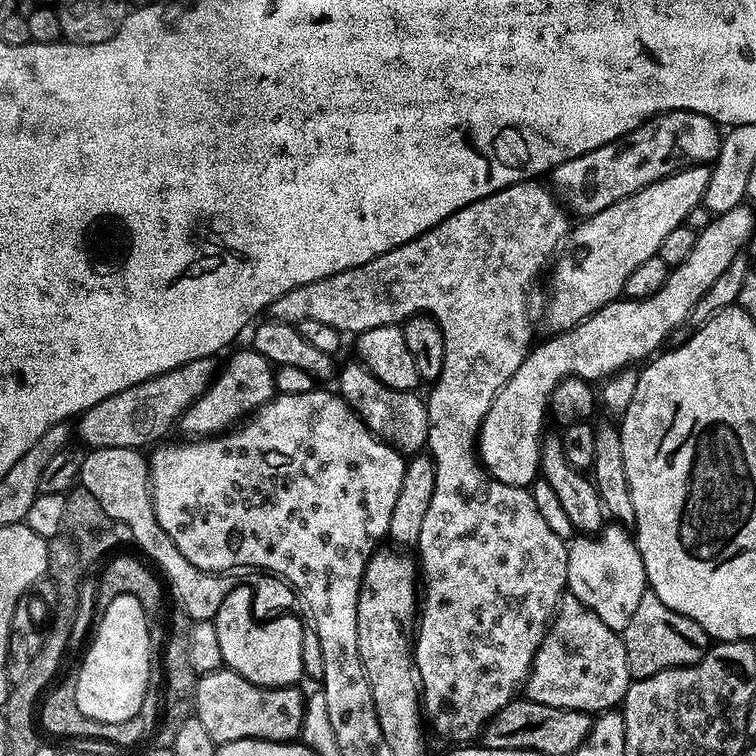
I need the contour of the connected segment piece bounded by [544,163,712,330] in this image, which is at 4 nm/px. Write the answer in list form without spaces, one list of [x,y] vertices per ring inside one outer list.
[[[707,163],[687,165],[679,172],[672,172],[606,206],[606,210],[581,219],[580,225],[571,229],[562,251],[550,268],[552,281],[548,284],[548,292],[552,297],[548,300],[544,320],[552,330],[581,324],[587,316],[611,300],[621,299],[626,278],[630,278],[630,274],[634,274],[646,258],[657,255],[666,234],[681,227],[687,221],[690,210],[702,203],[711,173]]]

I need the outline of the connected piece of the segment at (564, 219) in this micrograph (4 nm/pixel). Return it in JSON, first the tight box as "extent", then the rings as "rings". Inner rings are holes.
{"extent":[266,178,570,742],"rings":[[[536,178],[519,180],[517,184],[506,186],[481,200],[475,200],[472,204],[460,208],[454,215],[446,217],[438,226],[434,226],[428,232],[423,232],[420,236],[415,236],[410,242],[406,242],[389,252],[383,252],[381,256],[376,256],[362,266],[354,266],[350,270],[342,270],[333,276],[322,278],[318,282],[298,286],[294,290],[282,294],[266,309],[267,315],[278,322],[298,326],[306,318],[314,318],[314,322],[326,322],[326,326],[334,326],[341,334],[348,334],[348,332],[359,334],[387,324],[400,326],[411,316],[421,314],[431,316],[442,330],[444,374],[438,381],[440,396],[427,397],[426,400],[428,406],[426,452],[436,463],[436,481],[434,482],[434,494],[430,498],[430,510],[426,510],[426,519],[422,521],[422,534],[418,534],[418,542],[414,546],[415,555],[418,557],[418,572],[422,577],[422,607],[419,609],[418,623],[414,628],[412,659],[422,693],[422,711],[427,723],[430,725],[431,731],[433,728],[438,735],[452,740],[448,742],[475,741],[472,739],[475,736],[477,739],[483,733],[484,727],[521,691],[524,681],[528,678],[528,673],[532,671],[532,663],[536,657],[538,646],[543,642],[544,635],[548,633],[548,625],[551,624],[552,617],[556,614],[568,583],[568,544],[565,537],[554,534],[554,530],[550,530],[550,526],[546,526],[542,514],[538,514],[538,506],[534,506],[534,498],[528,488],[515,488],[509,484],[498,482],[485,470],[478,455],[480,427],[498,394],[498,390],[502,390],[502,386],[506,386],[506,382],[510,382],[514,370],[518,370],[518,366],[522,366],[522,362],[534,344],[534,339],[532,340],[532,316],[528,313],[528,291],[535,286],[536,279],[543,272],[545,275],[546,269],[553,263],[558,249],[565,243],[570,232],[569,213],[562,207],[561,201],[554,195],[553,189],[548,186],[543,188],[540,183],[541,181]]]}

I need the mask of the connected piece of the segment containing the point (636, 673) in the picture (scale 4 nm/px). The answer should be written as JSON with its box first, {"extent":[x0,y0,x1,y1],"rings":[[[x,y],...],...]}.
{"extent":[622,590,710,680],"rings":[[[651,590],[642,594],[642,602],[638,602],[634,618],[630,618],[624,627],[622,639],[626,646],[626,662],[633,677],[638,680],[667,668],[696,664],[710,647],[710,638],[702,626],[698,626],[698,622],[670,610],[670,606],[666,606],[666,602],[662,602],[662,598],[658,598]]]}

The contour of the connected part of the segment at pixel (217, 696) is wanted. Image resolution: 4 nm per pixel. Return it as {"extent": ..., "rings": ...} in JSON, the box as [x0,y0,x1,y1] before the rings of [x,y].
{"extent":[194,666,305,746],"rings":[[[221,666],[215,672],[205,672],[196,682],[196,707],[194,714],[210,738],[214,738],[217,746],[226,742],[238,742],[239,740],[279,740],[292,742],[299,737],[300,723],[304,717],[305,693],[299,687],[291,688],[259,688],[251,684],[249,680],[243,680],[239,674],[233,672],[227,666]]]}

